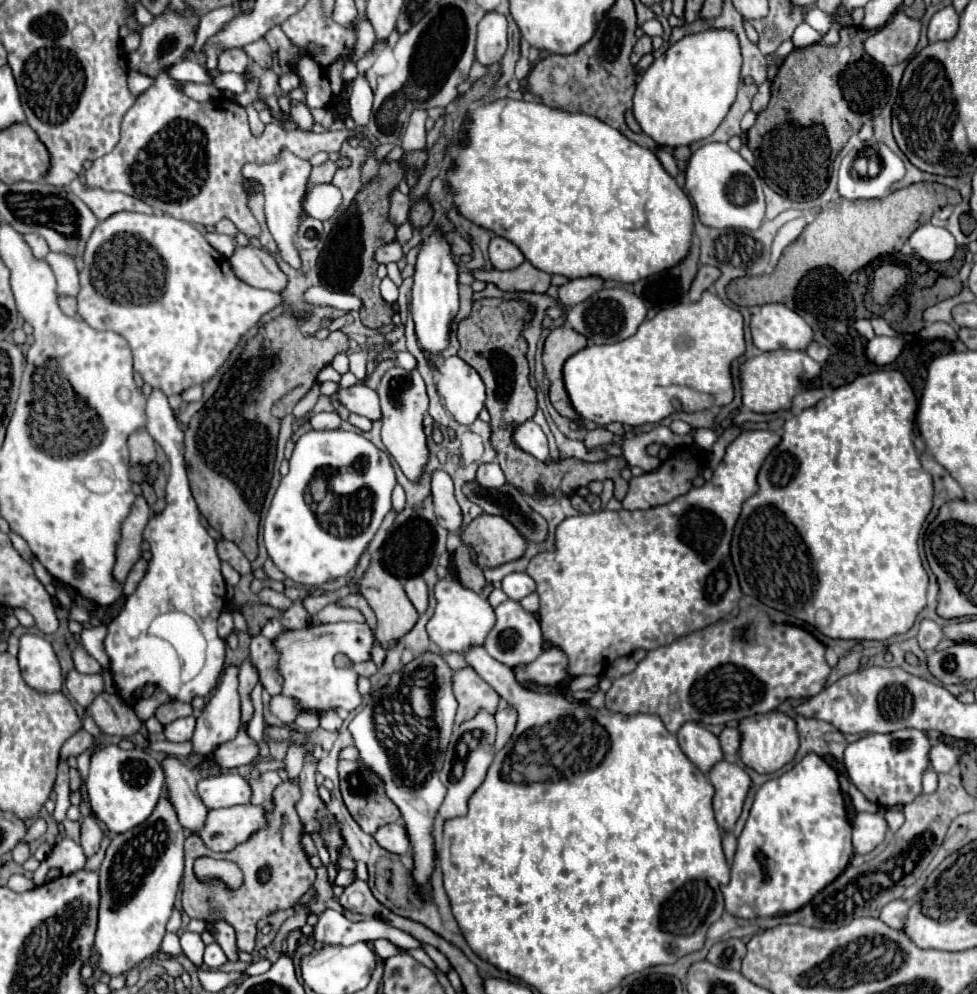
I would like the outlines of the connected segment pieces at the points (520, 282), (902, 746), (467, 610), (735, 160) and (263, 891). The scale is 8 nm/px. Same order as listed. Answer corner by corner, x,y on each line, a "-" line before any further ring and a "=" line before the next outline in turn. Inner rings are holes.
530,262
520,264
514,270
476,270
472,272
476,280
482,282
494,282
500,290
522,290
522,292
538,292
544,294
550,288
550,274
534,268
=
904,728
890,734
868,734
844,750
844,768
852,784
874,804
892,808
912,802
922,792
922,774
928,764
930,740
926,732
=
440,578
434,586
436,610
426,624
430,640
440,648
440,652
464,652
468,644
482,644
484,636
492,630
496,622
494,610
486,598
466,588
458,578
=
704,144
700,146
686,167
686,184
684,190
691,199
694,208
700,218
700,222
704,226
710,228
744,228
744,230
756,230
762,224
764,218
764,194
762,194
762,182
760,176
756,174
756,170
738,154
734,152
728,144
-
738,178
748,178
754,196
752,200
748,200
746,204
738,206
732,204
732,200
728,198
728,186
732,184
732,180
=
282,782
272,792
274,808
266,810
266,828
254,832
246,842
238,844
232,852
208,852
196,836
188,836
184,842
184,878
182,878
182,906
190,918
200,918
204,922
224,920
236,932
238,950
252,952
256,938
256,924
262,918
268,918
276,910
286,910
296,906
302,896
312,888
316,880
316,870
308,864
308,856
302,848
302,824
296,812
296,802
300,800
300,788
-
200,856
210,856
216,860
236,862
244,872
244,884
238,890
228,890
222,882
202,884
194,878
192,864

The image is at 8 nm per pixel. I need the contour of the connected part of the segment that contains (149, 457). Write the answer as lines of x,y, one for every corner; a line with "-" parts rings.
140,428
134,434
130,434
128,448
130,448
130,464
150,464
156,458
154,440
152,436
148,436
146,428

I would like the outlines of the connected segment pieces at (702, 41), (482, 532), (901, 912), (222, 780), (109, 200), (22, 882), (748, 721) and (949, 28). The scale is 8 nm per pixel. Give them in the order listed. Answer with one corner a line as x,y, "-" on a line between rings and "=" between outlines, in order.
710,28
674,42
640,76
634,94
634,116
660,146
688,146
708,138
736,100
742,52
738,36
728,28
=
480,514
470,522
462,538
474,546
480,568
494,568
516,560
526,550
526,540
504,516
=
892,900
892,902
888,902
882,908
882,912
880,912
878,918
886,926
890,926
894,930
902,930
902,924
904,924
904,916
906,914
908,914
908,902
904,902
904,900
=
220,772
216,776
198,780
198,796
206,808
226,808
250,802
250,784
234,772
=
80,178
72,180
70,188
96,214
98,220
106,220
108,216
122,212
122,210
152,214
152,208
148,204
144,204
142,200
128,196
124,192
106,192
102,188
90,188
=
12,876
8,886
14,890
14,892
26,892
26,890
32,890
34,888
34,882
26,876
=
778,710
744,718
744,720
740,720
738,730
740,730
740,752
738,752
740,760
748,768
756,770
758,774
772,774
772,772
780,770
784,764
788,764
794,758
798,744
800,744
796,720
=
952,6
938,10
928,24
928,40
930,42
952,40
952,36
956,32
958,32
958,14

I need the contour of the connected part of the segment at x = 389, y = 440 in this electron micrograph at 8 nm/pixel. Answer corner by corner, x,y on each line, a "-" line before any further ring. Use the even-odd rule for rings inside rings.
392,366
384,372
380,386
378,386
380,406
382,406
382,442
386,450
392,454
400,470
416,482
420,478
420,472
428,460
428,446
426,446
426,434
422,426
422,418
428,410
428,396
426,386
420,376
420,372
406,372
400,366

